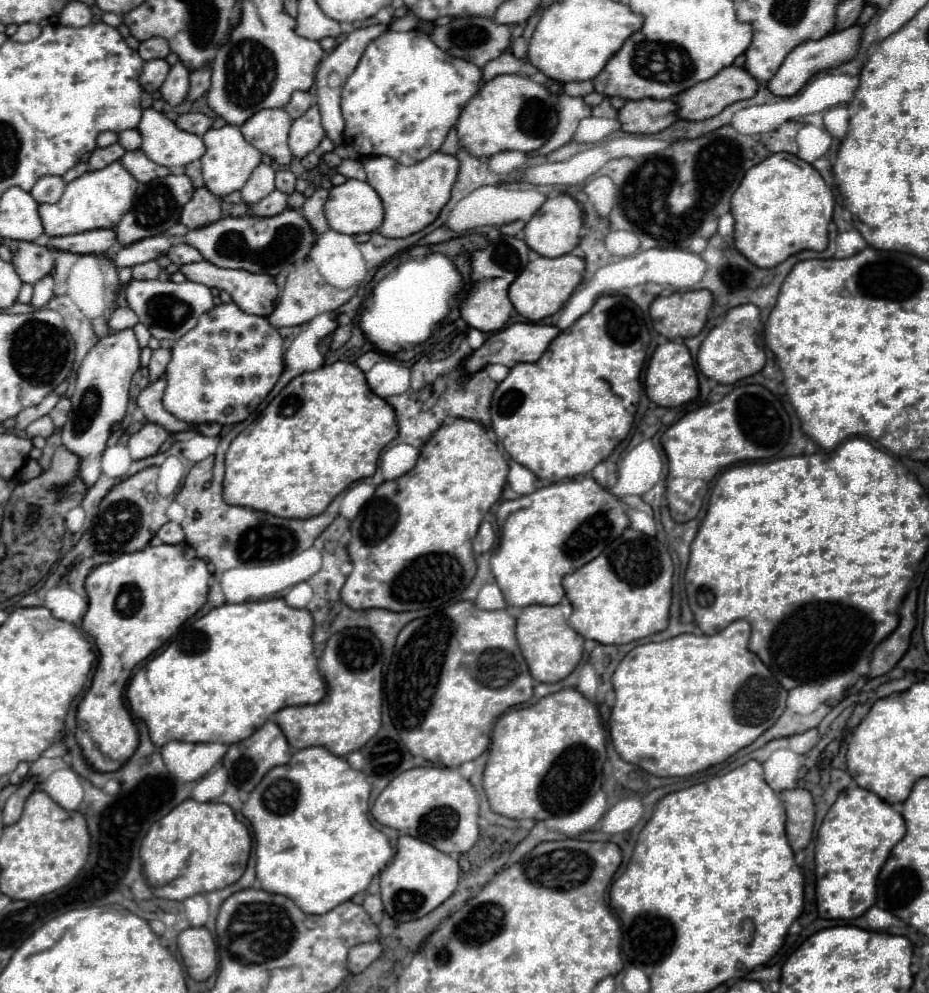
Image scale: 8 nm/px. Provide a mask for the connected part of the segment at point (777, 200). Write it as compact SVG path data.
M775 153L753 165L731 197L735 247L761 269L777 267L787 257L805 249L825 251L833 207L833 193L813 165L785 153Z

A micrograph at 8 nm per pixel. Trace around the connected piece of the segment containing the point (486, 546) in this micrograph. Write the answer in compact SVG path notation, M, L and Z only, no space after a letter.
M485 521L485 523L481 523L477 537L473 539L473 551L475 551L475 555L487 553L487 551L493 547L493 543L495 543L495 531L493 531L493 527Z

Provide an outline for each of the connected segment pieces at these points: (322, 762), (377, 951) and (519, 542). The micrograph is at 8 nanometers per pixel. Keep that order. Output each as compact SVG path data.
M307 747L293 753L287 765L273 767L265 779L261 779L257 789L243 805L243 815L249 819L255 831L257 879L265 891L281 893L293 899L305 913L311 915L323 915L337 903L350 901L355 893L367 891L367 885L373 877L377 877L379 893L371 894L381 896L381 869L385 869L390 863L387 861L395 857L397 841L405 833L381 825L371 815L373 787L365 779L365 772L361 769L363 763L365 759L359 751L349 753L347 757L337 757L325 747Z
M363 943L357 945L349 951L349 961L347 961L347 969L351 973L361 973L363 969L367 969L377 957L381 955L381 943Z
M591 475L551 483L531 495L523 495L515 501L503 501L497 513L497 519L501 519L501 541L491 557L491 571L505 595L505 601L515 607L561 603L565 597L561 579L601 555L601 551L629 527L627 509L629 507L619 497L599 485Z

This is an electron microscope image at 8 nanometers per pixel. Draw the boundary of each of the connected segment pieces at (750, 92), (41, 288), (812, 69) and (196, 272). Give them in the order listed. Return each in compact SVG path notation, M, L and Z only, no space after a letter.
M725 67L721 69L715 77L697 83L695 87L683 91L681 95L675 97L677 103L677 117L685 119L685 121L705 121L711 119L715 115L719 115L725 107L729 107L735 101L741 99L751 99L757 93L757 81L745 71L745 69L737 69L737 67Z
M47 275L47 277L43 277L41 281L37 281L37 283L33 285L31 305L33 305L35 309L41 309L41 307L45 307L45 305L49 303L51 297L53 297L53 277Z
M853 25L845 31L837 31L837 33L829 33L825 35L825 39L813 41L813 43L801 43L799 47L795 47L783 61L783 65L779 67L779 71L773 75L773 79L767 83L767 89L777 95L777 97L793 97L801 91L801 87L819 71L825 69L833 69L839 67L845 61L851 61L857 53L857 45L861 39L861 27Z
M199 261L199 263L187 263L187 265L181 265L179 271L189 279L189 281L195 281L195 283L203 283L207 287L215 287L215 289L225 289L231 299L245 311L245 313L253 313L253 315L263 315L263 317L269 317L275 309L275 299L279 297L279 289L277 289L277 283L275 283L275 277L273 275L267 275L267 273L251 273L251 271L245 271L245 269L223 269L223 267L217 267L209 261Z

